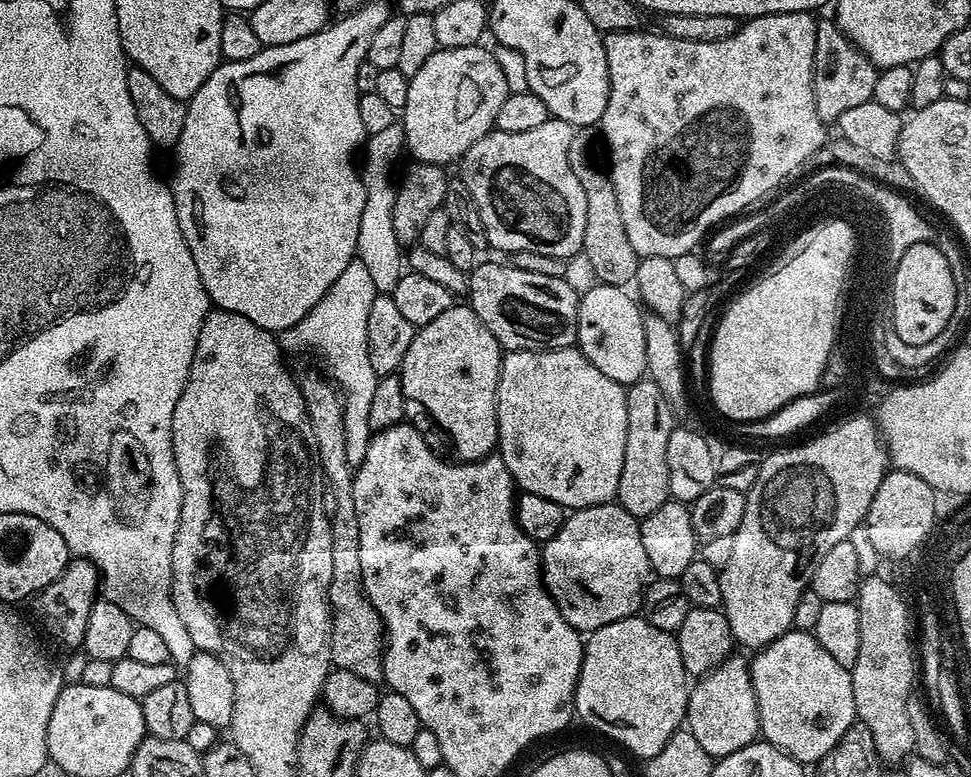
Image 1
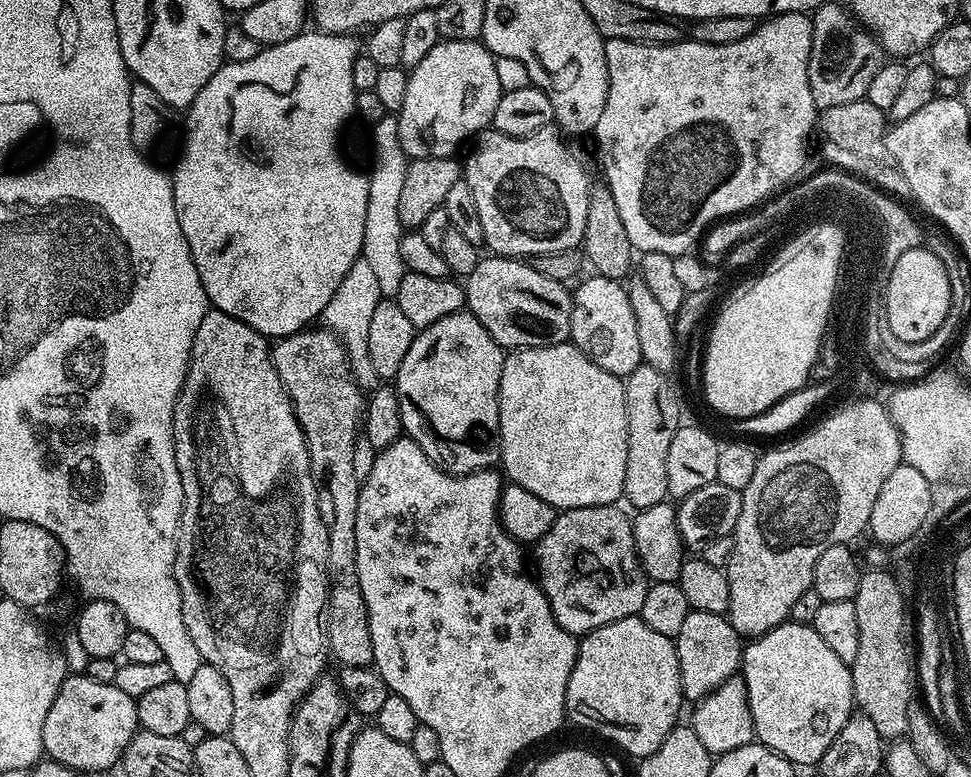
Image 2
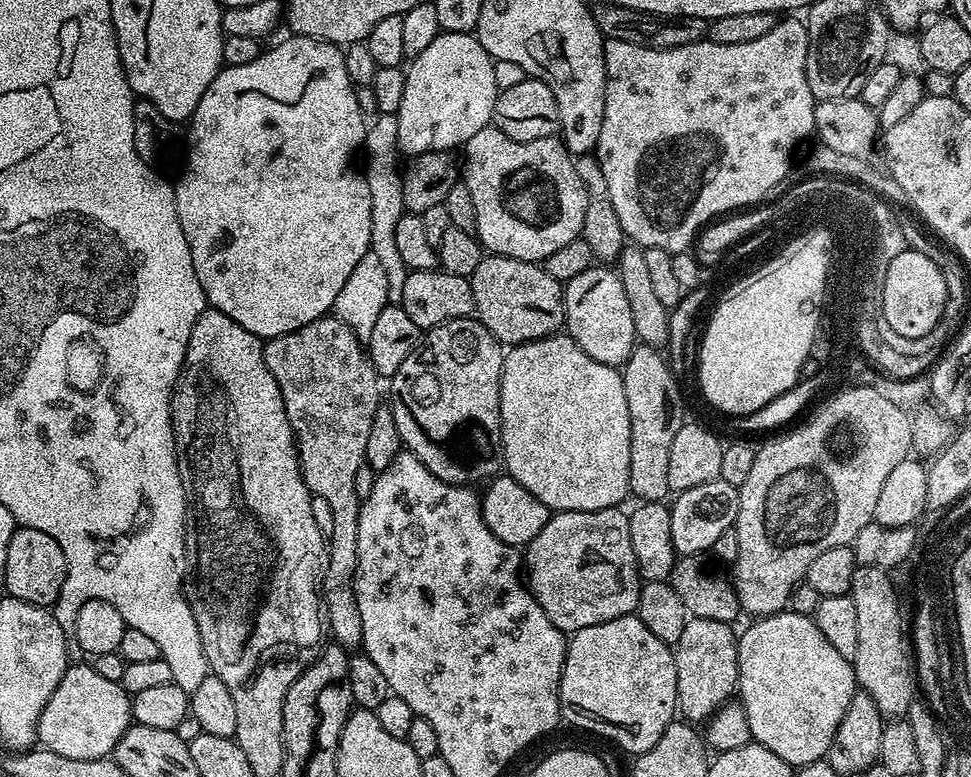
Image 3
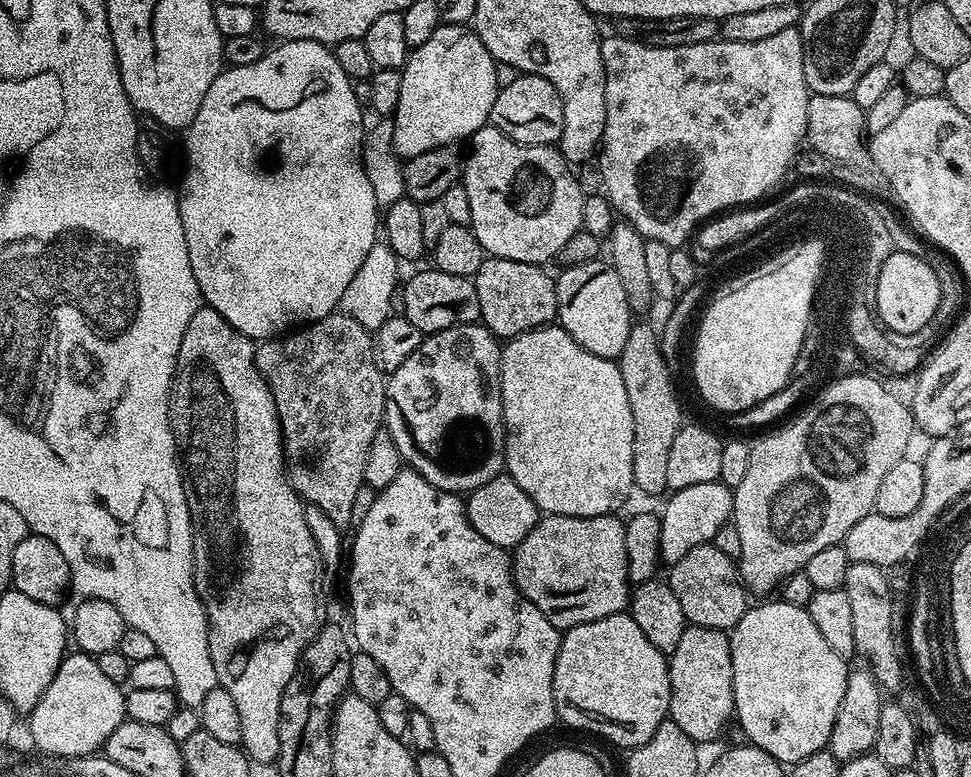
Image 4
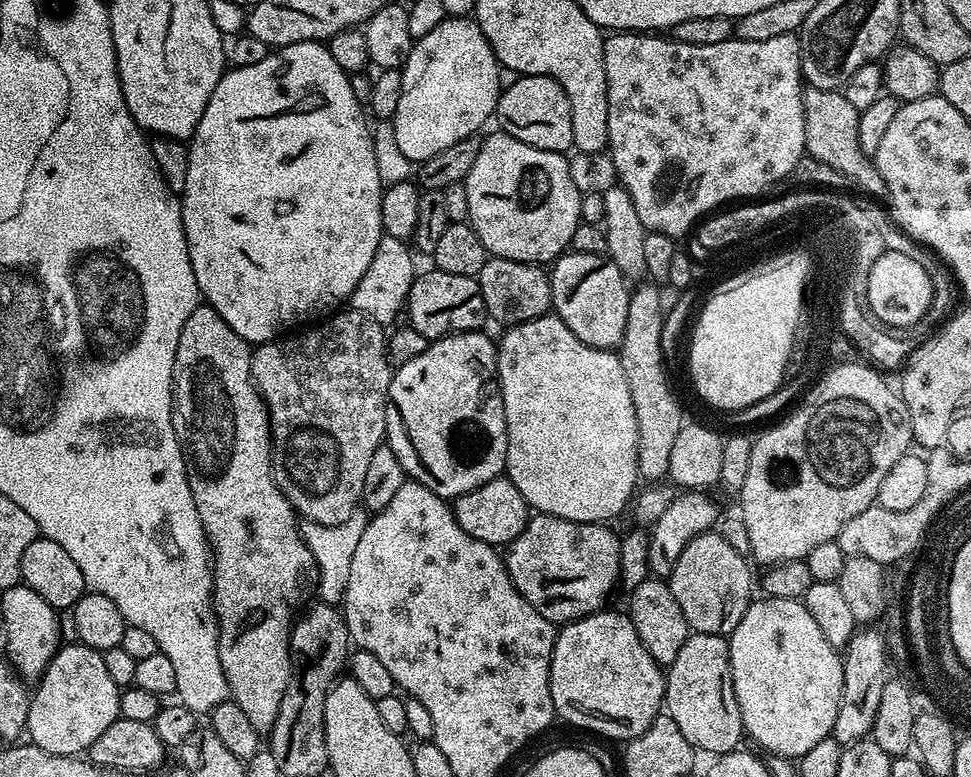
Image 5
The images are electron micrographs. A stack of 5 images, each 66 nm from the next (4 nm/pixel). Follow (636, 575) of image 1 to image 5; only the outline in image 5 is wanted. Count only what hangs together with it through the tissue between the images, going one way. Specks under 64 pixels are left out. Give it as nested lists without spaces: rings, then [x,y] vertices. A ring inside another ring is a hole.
[[[536,514],[529,519],[526,530],[522,530],[522,534],[518,534],[518,538],[514,538],[514,542],[507,545],[506,551],[503,553],[504,564],[508,568],[508,573],[514,582],[514,586],[520,591],[522,598],[526,598],[526,602],[530,602],[530,606],[534,606],[534,610],[538,610],[538,614],[542,614],[542,618],[546,618],[554,626],[563,626],[567,624],[569,620],[581,620],[584,616],[589,616],[590,614],[601,611],[601,609],[607,605],[604,603],[607,602],[608,595],[614,590],[617,591],[620,578],[621,537],[619,535],[615,536],[608,528],[611,527],[609,527],[607,523],[587,524],[586,522],[570,522],[566,518]]]

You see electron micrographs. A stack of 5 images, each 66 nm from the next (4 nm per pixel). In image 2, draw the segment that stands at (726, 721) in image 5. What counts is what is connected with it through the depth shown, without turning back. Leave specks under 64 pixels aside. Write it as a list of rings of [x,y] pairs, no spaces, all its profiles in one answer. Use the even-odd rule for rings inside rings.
[[[690,610],[674,639],[680,667],[680,684],[684,688],[685,701],[702,701],[741,671],[742,637],[738,630],[734,630],[727,615],[719,616]]]

